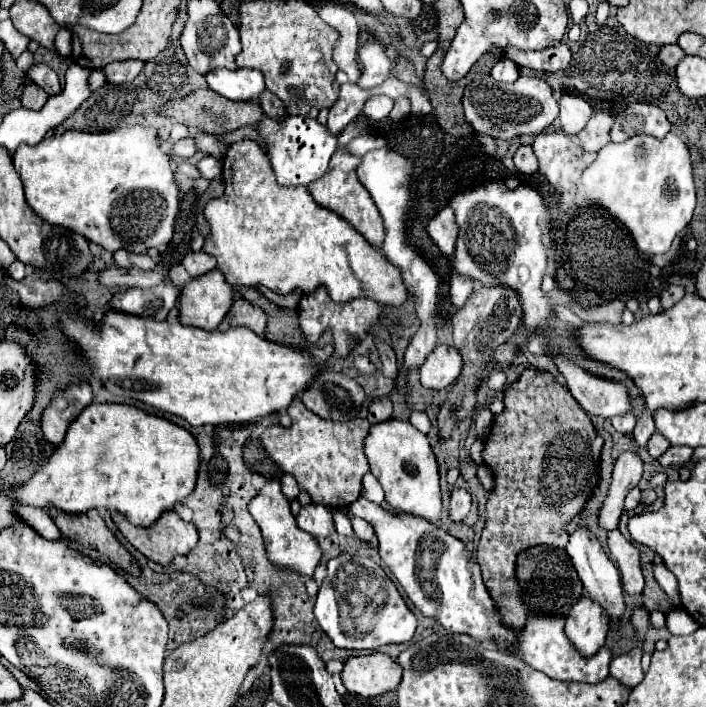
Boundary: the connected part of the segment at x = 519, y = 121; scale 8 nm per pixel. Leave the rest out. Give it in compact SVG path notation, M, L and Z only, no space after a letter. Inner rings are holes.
M486 76L482 82L470 84L462 96L464 116L476 132L488 134L498 140L512 140L522 134L540 134L548 128L558 116L558 102L550 84L542 78L520 76L512 84L496 82L492 76Z

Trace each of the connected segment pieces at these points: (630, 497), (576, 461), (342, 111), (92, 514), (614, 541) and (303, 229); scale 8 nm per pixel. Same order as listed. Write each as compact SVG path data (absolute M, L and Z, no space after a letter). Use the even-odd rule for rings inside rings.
M638 486L634 487L624 500L624 511L629 511L635 509L641 503L641 491Z
M522 372L522 376L506 388L504 406L504 412L494 416L482 450L484 464L492 470L494 488L486 502L486 526L476 548L476 558L482 568L482 578L496 600L502 624L516 630L526 620L526 604L522 600L522 588L516 580L516 556L536 544L556 544L556 548L564 548L568 544L568 532L564 528L572 522L572 518L580 516L598 486L600 454L592 452L592 440L598 434L588 414L550 374Z
M344 84L340 86L340 96L334 102L334 106L330 108L330 116L328 116L328 128L332 130L332 134L340 134L342 128L346 128L348 122L352 122L360 110L364 108L366 98L374 96L374 94L384 94L384 90L362 90L356 84Z
M50 510L50 518L58 526L58 530L72 542L98 550L104 558L114 562L126 574L140 576L138 562L114 538L114 534L108 530L96 510L90 510L86 514L58 514L58 510Z
M618 528L608 532L608 548L612 558L618 562L626 592L640 594L644 588L644 576L640 570L640 550L632 542L628 542Z
M244 138L230 144L222 162L224 196L212 198L204 208L210 234L202 250L216 258L216 268L230 286L266 286L276 294L290 294L294 288L310 294L318 286L326 286L334 302L354 298L370 298L386 306L406 302L406 288L396 266L338 214L318 206L308 188L278 186L270 160L256 140Z

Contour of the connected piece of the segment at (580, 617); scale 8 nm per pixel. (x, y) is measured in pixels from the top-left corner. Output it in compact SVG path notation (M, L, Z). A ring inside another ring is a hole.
M588 592L576 600L566 618L566 636L578 646L580 654L596 654L598 646L604 646L610 630L610 618L606 610L590 598Z

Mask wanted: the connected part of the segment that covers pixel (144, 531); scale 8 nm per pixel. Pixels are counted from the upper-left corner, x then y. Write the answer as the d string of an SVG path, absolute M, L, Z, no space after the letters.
M112 512L112 520L114 520L116 528L122 532L122 536L124 536L138 552L142 552L148 560L158 562L158 564L162 564L162 566L172 564L174 556L178 556L178 554L188 554L188 552L198 544L198 530L196 530L196 526L184 522L176 512L164 514L154 526L148 526L148 528L140 528L140 526L130 524L130 522L128 522L126 518L122 518L122 514L118 514L118 512Z

